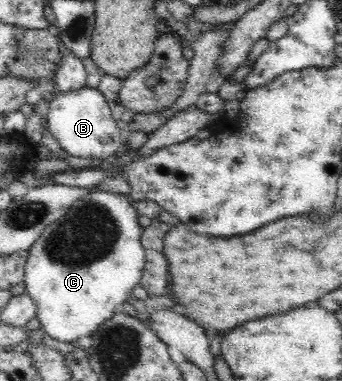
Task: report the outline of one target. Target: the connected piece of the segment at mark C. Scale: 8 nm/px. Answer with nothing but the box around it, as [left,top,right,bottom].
[24,188,146,342]

